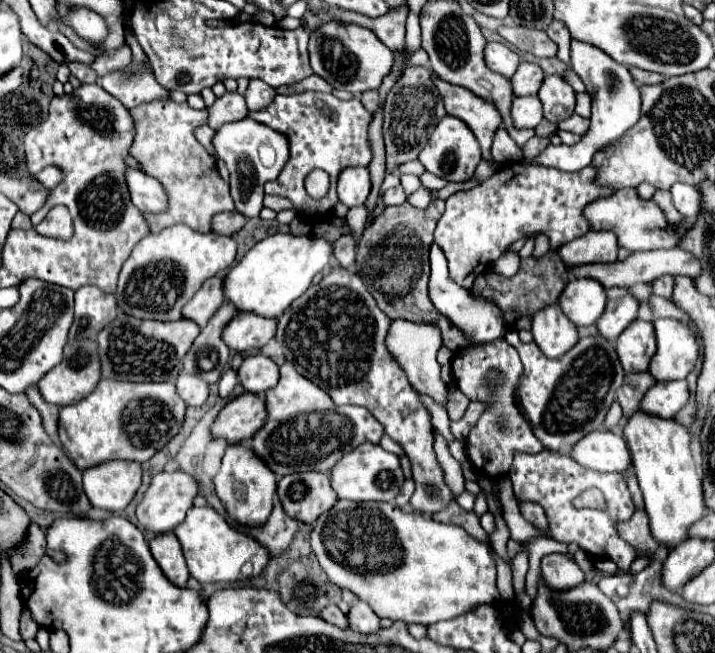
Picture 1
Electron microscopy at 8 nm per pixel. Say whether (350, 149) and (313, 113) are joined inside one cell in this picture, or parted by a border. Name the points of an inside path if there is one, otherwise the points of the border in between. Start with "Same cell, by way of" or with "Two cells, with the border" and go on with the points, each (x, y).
Same cell, by way of (342, 153), (328, 137), (322, 122)

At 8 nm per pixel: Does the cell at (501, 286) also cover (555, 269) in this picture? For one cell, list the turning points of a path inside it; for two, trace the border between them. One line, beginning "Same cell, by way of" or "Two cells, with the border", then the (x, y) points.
Same cell, by way of (547, 274)

